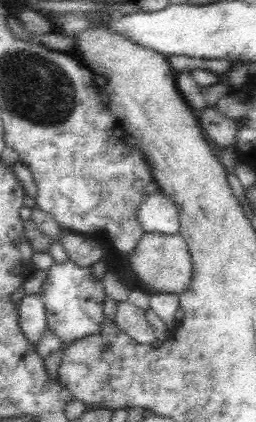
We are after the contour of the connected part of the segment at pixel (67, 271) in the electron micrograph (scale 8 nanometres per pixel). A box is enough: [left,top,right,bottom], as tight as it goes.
[38,259,106,347]

